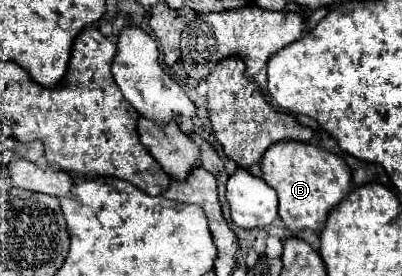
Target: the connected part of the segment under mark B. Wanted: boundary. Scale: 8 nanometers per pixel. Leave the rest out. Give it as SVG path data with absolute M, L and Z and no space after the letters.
M279 141L263 153L259 167L263 181L277 191L279 217L293 235L303 229L319 233L325 225L329 209L343 201L351 191L351 171L347 163L339 155L313 143Z

